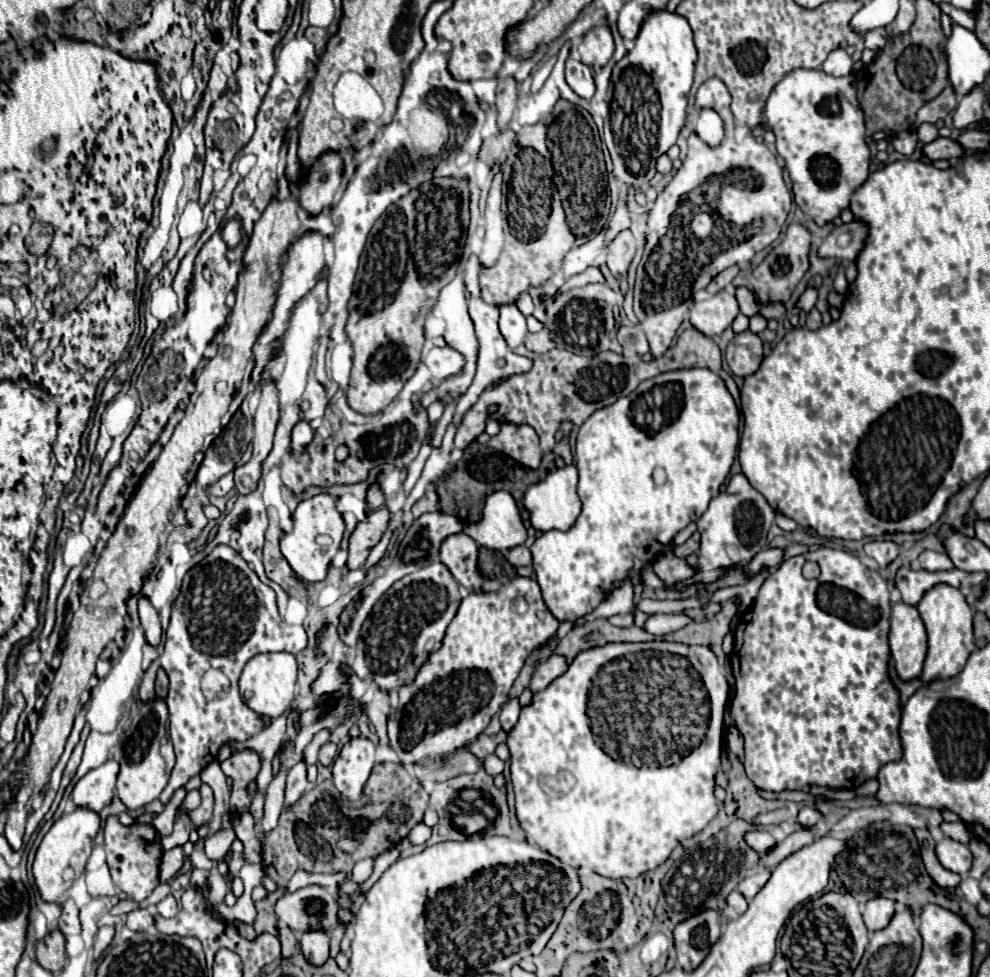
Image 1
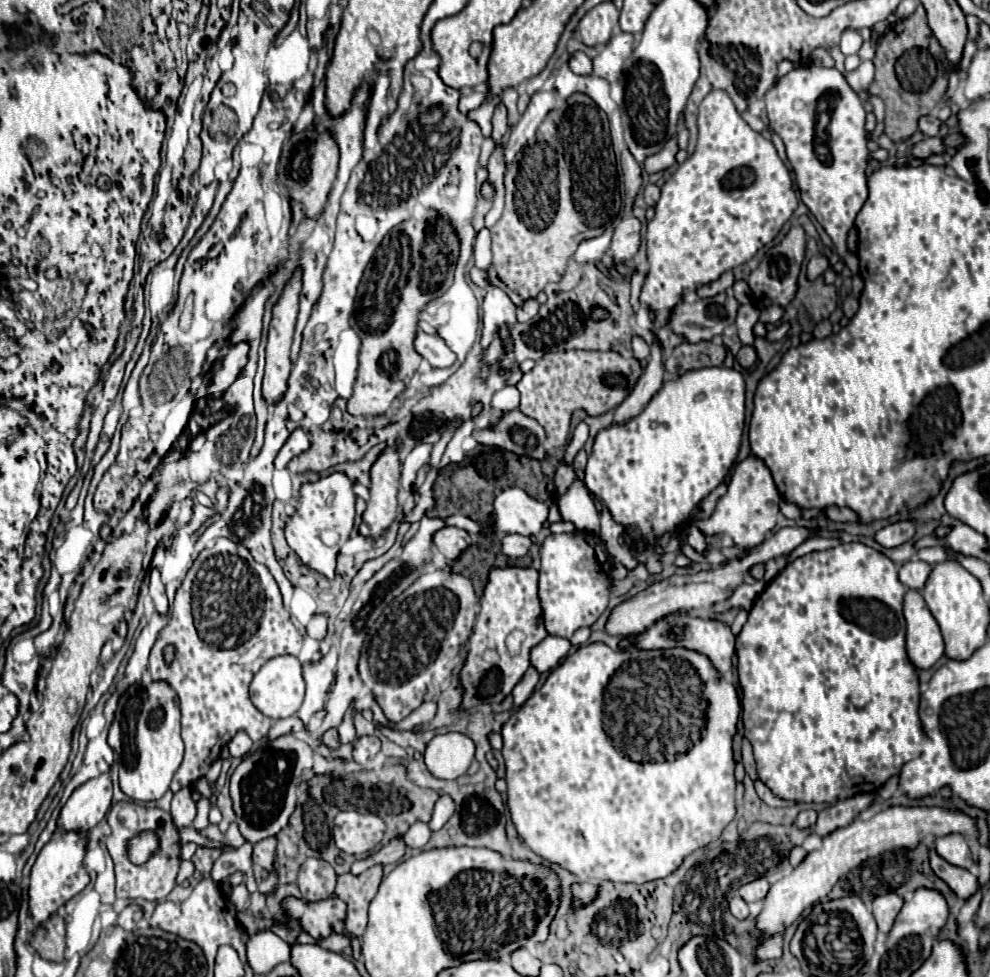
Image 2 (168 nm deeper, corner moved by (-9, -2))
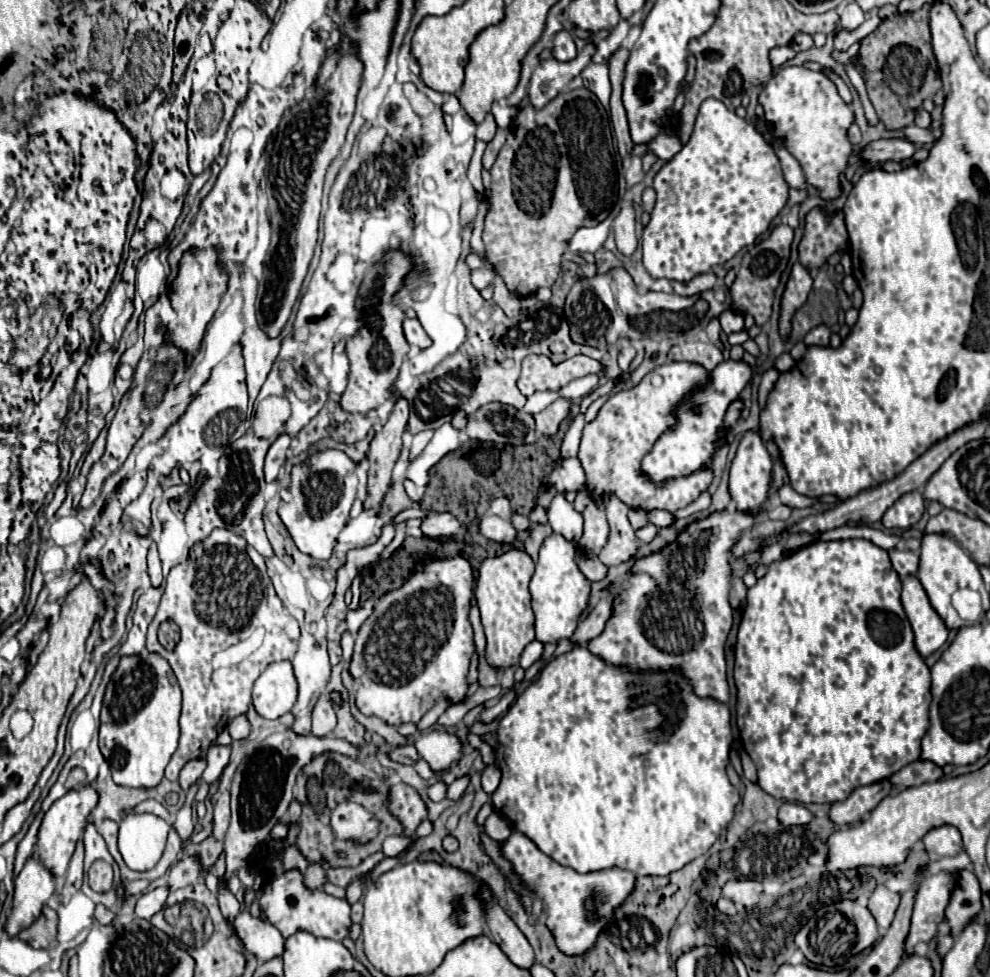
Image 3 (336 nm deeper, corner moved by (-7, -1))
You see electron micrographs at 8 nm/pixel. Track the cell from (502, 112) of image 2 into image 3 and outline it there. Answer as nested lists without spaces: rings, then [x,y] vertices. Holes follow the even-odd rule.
[[[489,113],[489,115],[485,117],[485,121],[477,125],[477,139],[483,139],[485,143],[489,143],[489,141],[495,137],[495,129],[497,129],[497,123],[495,123],[493,115]]]

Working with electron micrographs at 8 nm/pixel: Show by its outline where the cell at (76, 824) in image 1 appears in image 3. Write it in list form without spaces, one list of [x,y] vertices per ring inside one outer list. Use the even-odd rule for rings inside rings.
[[[31,857],[23,871],[15,877],[13,895],[13,915],[7,921],[7,935],[19,935],[35,919],[39,919],[43,905],[55,893],[57,881],[51,869],[47,869],[39,859]]]

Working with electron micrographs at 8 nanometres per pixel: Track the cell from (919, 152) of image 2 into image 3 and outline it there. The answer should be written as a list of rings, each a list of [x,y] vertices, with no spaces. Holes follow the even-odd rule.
[[[881,139],[881,141],[873,141],[867,147],[863,147],[861,155],[865,161],[869,161],[871,165],[881,165],[889,159],[893,161],[903,161],[913,157],[913,153],[917,151],[917,145],[913,145],[911,141],[905,139]]]

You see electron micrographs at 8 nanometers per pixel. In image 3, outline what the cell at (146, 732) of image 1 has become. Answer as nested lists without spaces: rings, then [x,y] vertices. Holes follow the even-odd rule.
[[[155,653],[135,655],[135,657],[121,657],[117,671],[107,685],[103,709],[101,709],[101,729],[99,729],[99,747],[103,757],[111,765],[113,781],[121,787],[133,789],[153,789],[161,783],[163,771],[169,765],[173,753],[177,751],[179,741],[179,713],[181,713],[181,689],[179,683],[161,657]]]

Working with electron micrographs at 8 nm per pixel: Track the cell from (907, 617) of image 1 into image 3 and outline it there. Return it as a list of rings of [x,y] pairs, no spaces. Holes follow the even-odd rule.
[[[907,577],[903,581],[901,603],[915,633],[915,649],[925,659],[947,641],[949,629],[943,625],[943,619],[931,607],[927,593],[917,577]]]

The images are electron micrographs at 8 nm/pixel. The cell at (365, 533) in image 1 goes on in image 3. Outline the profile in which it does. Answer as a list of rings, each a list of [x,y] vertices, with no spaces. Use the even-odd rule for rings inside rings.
[[[397,399],[393,415],[385,423],[383,431],[375,435],[375,439],[371,441],[369,453],[367,453],[371,469],[369,469],[367,499],[363,507],[375,509],[379,515],[383,509],[383,499],[391,485],[391,471],[401,453],[401,435],[405,431],[407,419],[409,419],[409,405],[407,401]]]

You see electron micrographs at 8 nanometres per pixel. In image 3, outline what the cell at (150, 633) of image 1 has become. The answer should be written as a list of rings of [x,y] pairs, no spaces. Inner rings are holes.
[[[155,543],[151,545],[147,559],[149,559],[149,577],[151,577],[151,583],[153,583],[153,587],[159,587],[161,581],[163,581],[163,575],[161,575],[161,561],[159,561],[157,545]]]

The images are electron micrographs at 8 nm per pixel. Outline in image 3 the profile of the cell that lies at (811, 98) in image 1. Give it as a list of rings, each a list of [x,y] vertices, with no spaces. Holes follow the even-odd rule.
[[[781,67],[777,71],[777,75],[761,89],[759,103],[763,105],[765,121],[773,133],[773,137],[779,139],[787,147],[787,151],[801,163],[807,185],[815,187],[819,191],[819,197],[825,201],[837,199],[843,193],[839,177],[845,173],[845,169],[849,165],[849,157],[853,153],[853,145],[847,137],[847,131],[855,123],[855,113],[841,99],[837,85],[823,71],[811,71],[807,67]]]

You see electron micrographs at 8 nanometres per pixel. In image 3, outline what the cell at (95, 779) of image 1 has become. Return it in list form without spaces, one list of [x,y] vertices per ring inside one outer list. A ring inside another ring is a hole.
[[[85,785],[81,789],[71,789],[67,795],[57,799],[51,809],[45,813],[41,829],[39,829],[39,841],[37,841],[37,853],[43,865],[47,865],[57,877],[65,877],[69,869],[71,855],[75,853],[75,845],[83,839],[83,829],[87,823],[87,817],[99,803],[99,793],[93,785]]]

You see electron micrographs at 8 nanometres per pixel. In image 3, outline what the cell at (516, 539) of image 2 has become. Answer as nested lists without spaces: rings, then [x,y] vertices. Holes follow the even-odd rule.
[[[483,515],[479,529],[487,539],[491,539],[495,543],[511,545],[517,539],[515,527],[509,521],[503,521],[501,517],[495,517],[495,515]]]

